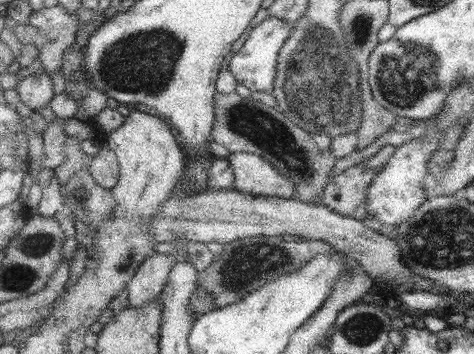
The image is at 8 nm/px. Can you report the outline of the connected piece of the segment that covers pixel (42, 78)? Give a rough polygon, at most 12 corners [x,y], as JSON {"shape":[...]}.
{"shape":[[48,72],[28,75],[16,89],[34,110],[57,95]]}

